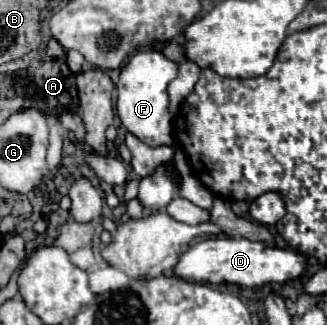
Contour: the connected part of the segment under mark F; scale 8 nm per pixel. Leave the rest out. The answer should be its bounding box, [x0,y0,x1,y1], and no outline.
[117,50,179,146]

